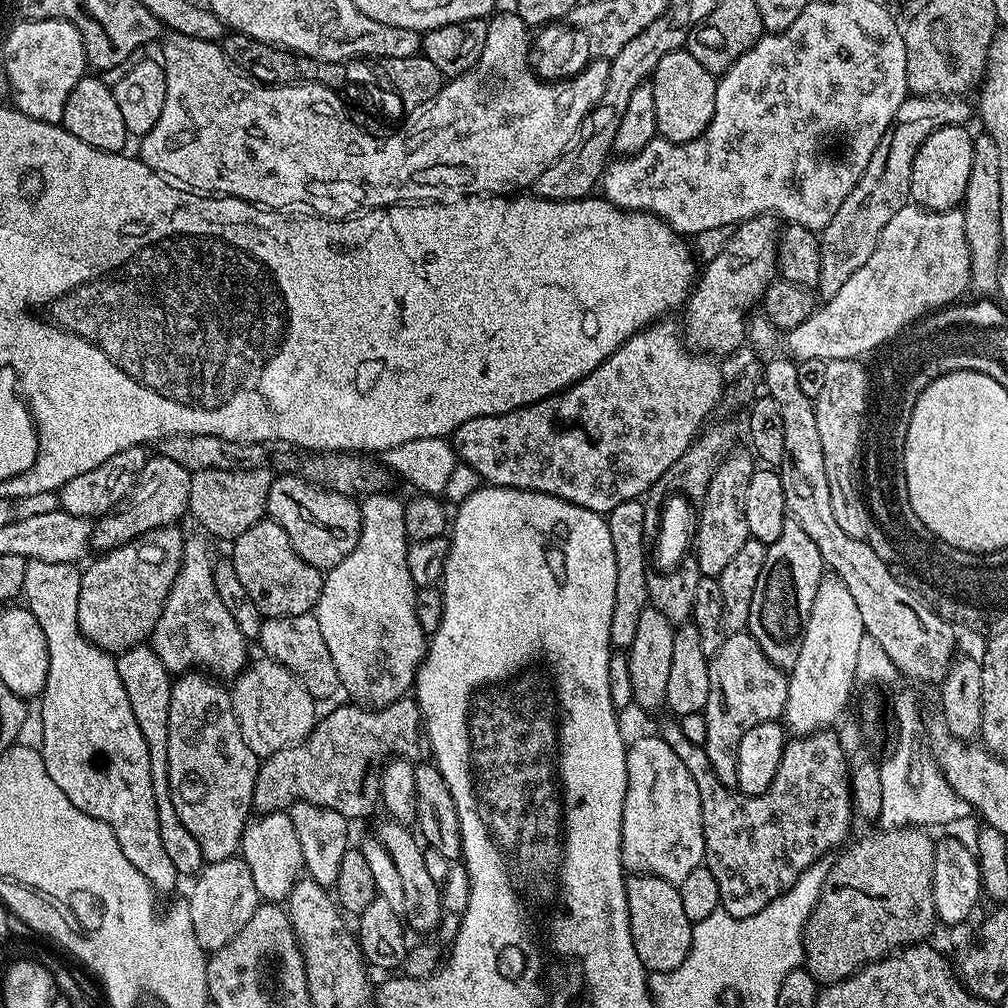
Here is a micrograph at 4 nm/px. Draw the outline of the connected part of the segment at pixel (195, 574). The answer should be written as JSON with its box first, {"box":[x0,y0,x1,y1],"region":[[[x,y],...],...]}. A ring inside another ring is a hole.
{"box":[150,530,250,678],"region":[[[196,530],[196,533],[185,535],[184,553],[182,554],[182,566],[178,570],[178,578],[174,578],[174,586],[164,603],[162,614],[158,618],[158,626],[154,626],[150,637],[150,647],[158,658],[162,658],[162,666],[173,674],[183,674],[193,670],[203,669],[205,673],[216,678],[237,677],[250,660],[250,655],[244,647],[246,641],[242,630],[234,618],[230,618],[230,610],[218,598],[218,586],[214,586],[214,559],[212,560],[212,544],[203,531]]]}

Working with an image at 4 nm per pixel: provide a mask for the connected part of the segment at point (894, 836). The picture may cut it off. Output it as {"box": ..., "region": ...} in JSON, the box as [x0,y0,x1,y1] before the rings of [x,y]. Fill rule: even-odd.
{"box":[803,827,938,986],"region":[[[923,827],[885,828],[877,831],[862,837],[857,844],[849,843],[839,853],[841,856],[829,863],[818,902],[804,924],[803,967],[815,978],[817,985],[827,986],[845,980],[866,964],[891,956],[909,944],[927,941],[932,927],[938,924],[932,889],[932,867],[936,853],[933,837],[928,837],[929,833]]]}

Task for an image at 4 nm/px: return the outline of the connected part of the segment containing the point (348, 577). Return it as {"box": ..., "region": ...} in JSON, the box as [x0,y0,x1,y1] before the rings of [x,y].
{"box":[314,492,426,706],"region":[[[376,492],[373,496],[365,495],[359,501],[360,506],[360,537],[358,538],[358,546],[350,554],[346,554],[346,558],[342,558],[342,562],[338,562],[338,566],[327,569],[324,585],[322,586],[322,594],[316,603],[314,614],[318,618],[318,626],[322,629],[322,638],[326,642],[326,650],[330,650],[330,658],[334,658],[334,670],[338,670],[338,678],[340,679],[340,687],[346,693],[349,692],[351,699],[356,702],[363,702],[368,706],[383,706],[392,704],[396,700],[403,700],[413,691],[416,683],[416,672],[420,669],[420,664],[424,660],[426,651],[426,633],[420,624],[420,619],[416,613],[416,590],[417,586],[410,578],[410,566],[406,566],[406,554],[408,553],[408,545],[410,543],[406,534],[406,522],[404,521],[404,505],[403,499],[399,500],[396,496],[387,496],[384,492]]]}

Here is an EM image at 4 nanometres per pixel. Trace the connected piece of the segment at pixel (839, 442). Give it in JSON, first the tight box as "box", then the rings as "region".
{"box":[815,359,874,540],"region":[[[859,359],[855,360],[830,360],[826,366],[826,379],[822,381],[822,394],[818,394],[815,400],[816,417],[818,418],[818,435],[822,442],[822,458],[826,458],[826,479],[830,481],[830,506],[834,509],[834,519],[838,522],[838,527],[846,534],[850,534],[850,538],[858,538],[859,540],[868,540],[870,534],[868,531],[873,531],[874,521],[872,513],[868,511],[868,506],[865,497],[862,495],[861,489],[858,487],[858,461],[862,456],[862,435],[860,436],[860,427],[866,424],[866,409],[870,404],[870,393],[867,390],[868,373],[865,365]]]}

